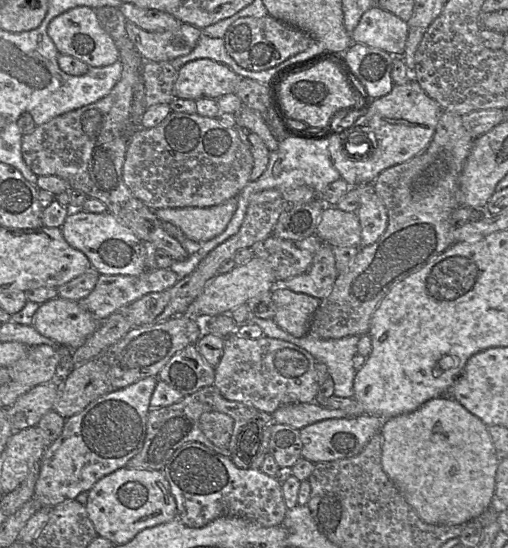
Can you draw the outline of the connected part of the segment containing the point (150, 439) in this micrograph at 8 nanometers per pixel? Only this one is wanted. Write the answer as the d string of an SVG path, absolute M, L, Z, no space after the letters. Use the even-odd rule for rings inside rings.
M214 385L203 387L195 393L185 396L175 404L157 409L150 408L142 449L127 462L125 467L161 471L175 451L188 442L199 442L214 452L230 458L234 453L238 452L237 440L239 434L245 429L244 426L253 420L257 413L258 410L250 405L225 399ZM212 411L225 413L233 419L233 431L226 447L215 446L207 439L200 428L200 416L204 412Z

